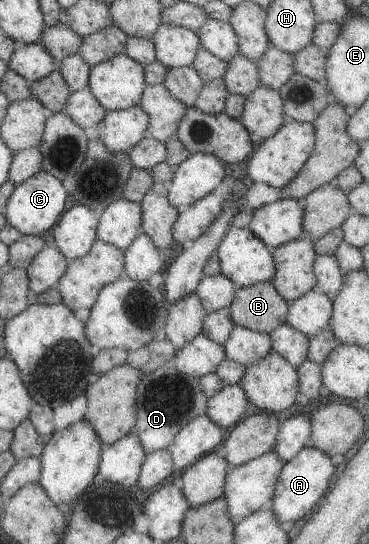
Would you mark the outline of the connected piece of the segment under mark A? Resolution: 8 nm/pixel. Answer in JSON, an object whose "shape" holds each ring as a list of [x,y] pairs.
{"shape":[[[303,447],[293,458],[290,458],[278,474],[278,480],[274,486],[274,494],[267,505],[270,512],[274,512],[278,524],[288,521],[296,521],[319,504],[328,489],[328,480],[334,474],[336,466],[330,462],[326,454],[316,448]]]}

